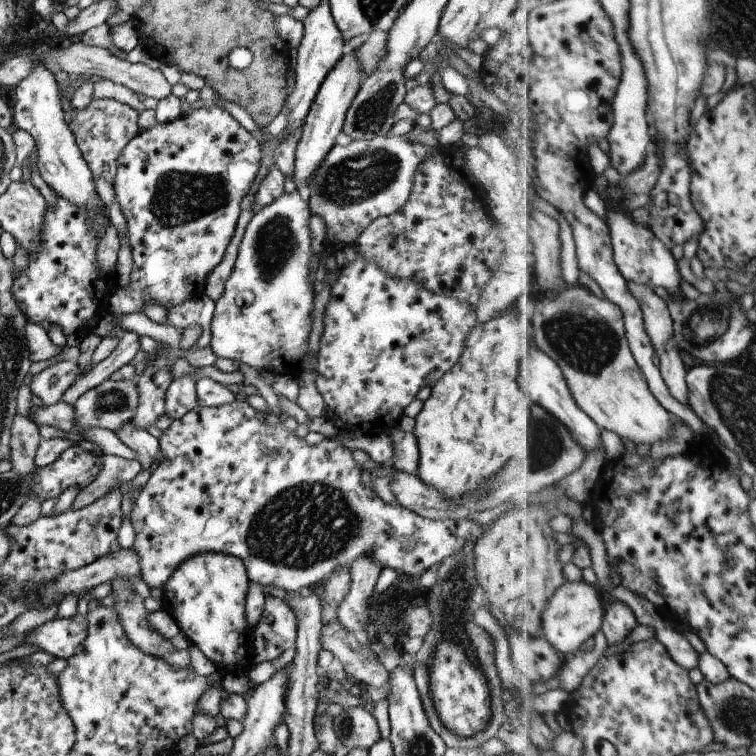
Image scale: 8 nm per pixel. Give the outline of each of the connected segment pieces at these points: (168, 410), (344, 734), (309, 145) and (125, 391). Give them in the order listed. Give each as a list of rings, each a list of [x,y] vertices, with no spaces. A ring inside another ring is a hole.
[[[183,376],[173,379],[164,395],[162,415],[171,421],[182,418],[196,406],[195,394],[193,378]]]
[[[343,708],[332,718],[332,730],[338,740],[349,750],[354,747],[366,751],[380,739],[375,720],[365,708]]]
[[[353,49],[347,56],[343,56],[336,63],[336,66],[333,66],[333,69],[321,82],[321,87],[317,90],[315,99],[304,119],[302,132],[294,151],[292,180],[297,182],[296,190],[298,192],[303,191],[303,187],[307,187],[311,176],[314,176],[325,156],[328,156],[328,153],[332,150],[333,140],[341,132],[347,110],[358,92],[359,80],[362,74],[363,72],[357,65]]]
[[[106,379],[98,386],[83,392],[72,406],[78,427],[98,427],[117,431],[134,416],[138,406],[138,391],[132,380],[113,382],[113,380]]]

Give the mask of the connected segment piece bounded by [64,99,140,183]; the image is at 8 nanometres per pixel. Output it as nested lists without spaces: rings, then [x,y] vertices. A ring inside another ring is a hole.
[[[112,99],[92,100],[83,110],[64,111],[64,120],[74,135],[92,177],[103,177],[110,183],[114,179],[121,150],[140,132],[136,124],[138,114],[133,108]],[[70,118],[74,119],[71,124]]]

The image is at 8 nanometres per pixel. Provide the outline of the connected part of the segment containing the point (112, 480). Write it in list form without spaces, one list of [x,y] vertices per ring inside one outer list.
[[[103,455],[102,466],[97,477],[77,492],[70,509],[80,510],[102,498],[112,487],[129,484],[140,469],[141,467],[136,459]]]

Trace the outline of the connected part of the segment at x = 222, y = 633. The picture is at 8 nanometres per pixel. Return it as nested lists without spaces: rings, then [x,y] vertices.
[[[199,552],[183,560],[161,588],[163,610],[221,676],[245,677],[255,666],[253,630],[244,614],[249,586],[241,560],[222,553]]]

